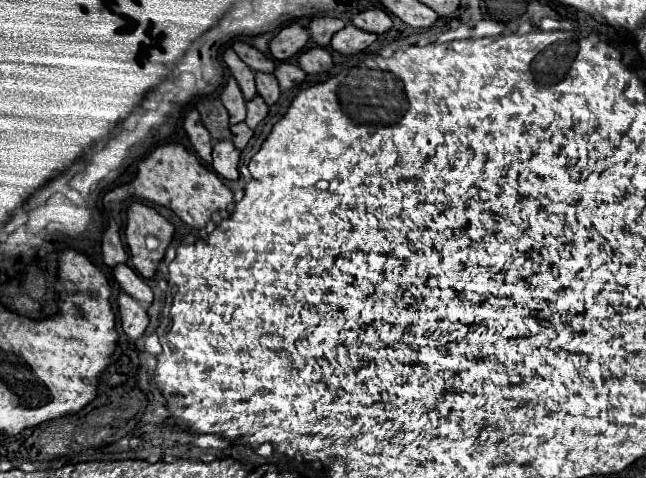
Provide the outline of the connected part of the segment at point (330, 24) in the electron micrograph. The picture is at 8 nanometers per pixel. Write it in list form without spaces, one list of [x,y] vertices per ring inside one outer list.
[[[315,17],[309,23],[309,35],[319,47],[327,47],[331,37],[343,27],[345,27],[343,19],[337,19],[337,17]]]

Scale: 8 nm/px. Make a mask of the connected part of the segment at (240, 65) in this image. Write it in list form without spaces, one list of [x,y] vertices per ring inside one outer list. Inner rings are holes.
[[[227,49],[227,51],[223,53],[223,61],[225,61],[225,65],[229,67],[231,75],[237,79],[237,83],[239,83],[239,87],[241,87],[245,99],[251,99],[251,97],[255,95],[253,71],[237,57],[237,53],[235,53],[233,49]]]

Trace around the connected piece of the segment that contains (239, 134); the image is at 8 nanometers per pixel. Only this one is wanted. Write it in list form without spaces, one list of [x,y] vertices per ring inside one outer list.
[[[245,123],[231,125],[231,133],[233,133],[231,141],[233,141],[233,145],[235,145],[237,149],[243,149],[243,147],[249,143],[251,135],[253,135],[253,131],[251,131],[251,129],[249,129]]]

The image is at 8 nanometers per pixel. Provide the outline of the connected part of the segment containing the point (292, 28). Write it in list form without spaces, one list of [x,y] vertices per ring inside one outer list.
[[[291,23],[287,27],[283,27],[269,43],[269,49],[273,53],[275,59],[289,59],[293,55],[297,55],[305,43],[307,43],[309,35],[307,35],[307,29],[301,27],[299,23]]]

